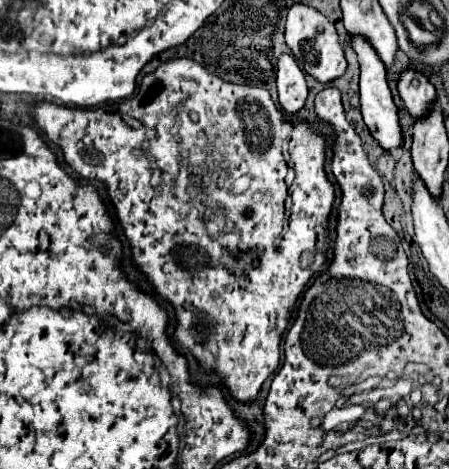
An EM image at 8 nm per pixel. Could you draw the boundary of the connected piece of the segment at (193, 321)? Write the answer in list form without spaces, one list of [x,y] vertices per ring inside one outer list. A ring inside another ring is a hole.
[[[179,58],[179,60],[171,60],[171,62],[165,62],[159,66],[159,70],[155,70],[153,74],[147,74],[145,80],[143,80],[143,88],[139,90],[137,96],[133,96],[133,100],[129,98],[129,110],[121,110],[121,114],[97,114],[97,116],[91,116],[89,114],[89,108],[67,108],[67,106],[57,106],[57,104],[49,104],[49,102],[41,102],[37,106],[31,106],[31,116],[37,120],[37,124],[45,130],[45,134],[49,136],[51,142],[59,144],[63,148],[63,154],[65,154],[65,160],[67,164],[77,172],[81,174],[85,180],[91,180],[91,182],[103,182],[107,192],[109,192],[109,198],[119,214],[119,222],[125,230],[125,226],[131,226],[125,230],[125,236],[127,240],[131,242],[131,248],[133,248],[133,260],[137,264],[137,268],[149,276],[149,280],[153,282],[155,290],[167,300],[171,302],[173,310],[175,310],[175,316],[177,316],[177,342],[181,348],[189,350],[201,364],[201,368],[205,370],[215,370],[223,376],[229,392],[241,400],[241,402],[247,402],[247,400],[253,400],[257,396],[257,392],[261,390],[261,384],[267,380],[269,374],[273,374],[279,366],[279,344],[281,344],[281,334],[285,332],[287,324],[289,324],[289,318],[291,318],[291,310],[295,308],[295,302],[299,298],[299,294],[305,290],[309,278],[321,270],[321,262],[307,262],[303,264],[303,256],[309,252],[313,254],[317,250],[317,226],[325,226],[327,222],[327,216],[331,212],[331,206],[335,202],[335,188],[333,184],[329,182],[325,170],[323,170],[323,162],[325,162],[325,140],[311,132],[309,126],[305,122],[287,122],[283,112],[279,112],[271,100],[271,94],[269,90],[265,88],[257,88],[257,86],[239,86],[239,84],[229,84],[229,82],[223,82],[219,76],[213,76],[209,74],[203,66],[199,66],[197,62],[193,60],[187,60],[187,58]],[[173,134],[177,136],[177,142],[181,146],[181,160],[187,162],[187,168],[185,170],[175,170],[171,168],[171,140],[173,140]],[[145,142],[147,142],[147,150],[153,152],[151,156],[133,156],[133,150],[143,150],[145,148]],[[291,160],[291,166],[293,166],[293,182],[287,184],[285,180],[285,172],[289,172],[289,162]],[[155,166],[157,170],[161,172],[161,182],[155,186],[151,184],[151,176],[155,174]],[[187,176],[191,182],[189,182],[189,190],[191,186],[193,188],[199,188],[199,192],[191,190],[189,194],[189,202],[171,202],[171,182],[179,182]]]

